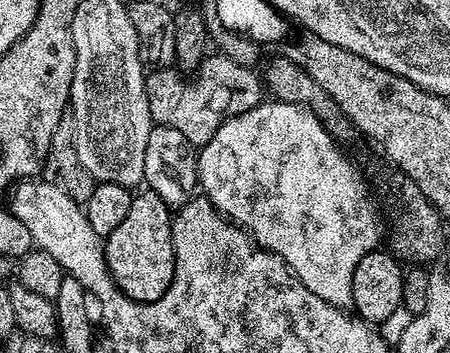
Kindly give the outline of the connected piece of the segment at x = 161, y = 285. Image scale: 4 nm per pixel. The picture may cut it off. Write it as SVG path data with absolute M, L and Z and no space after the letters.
M152 191L144 192L141 194L138 192L134 196L131 211L127 211L127 219L123 219L123 223L119 223L119 227L115 227L115 231L111 231L111 235L104 238L105 258L109 273L119 289L136 301L154 301L163 296L173 278L173 240L171 239L173 218L169 205L163 203L159 195L155 195Z

